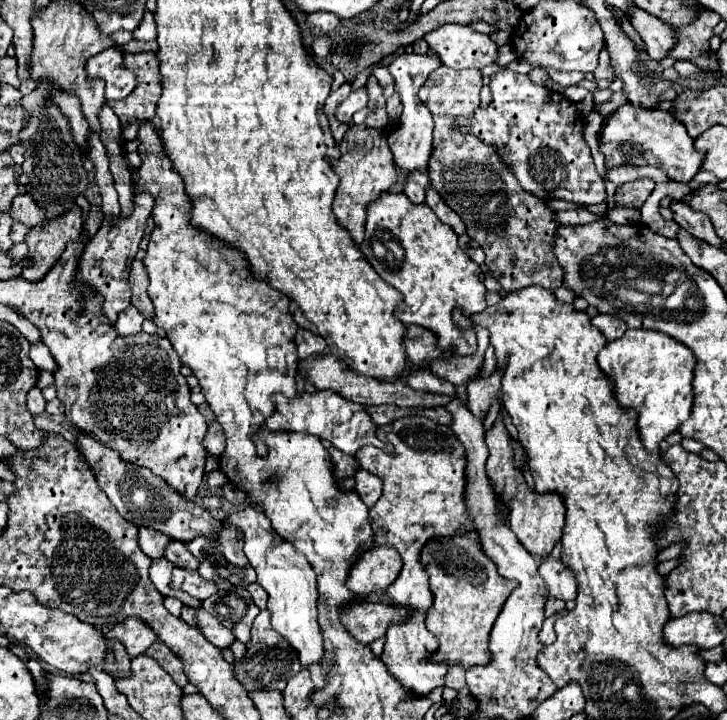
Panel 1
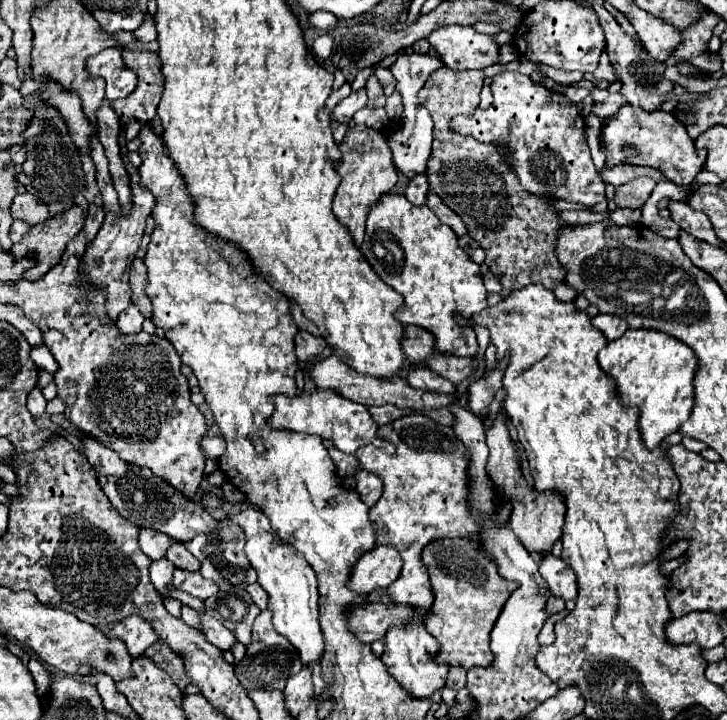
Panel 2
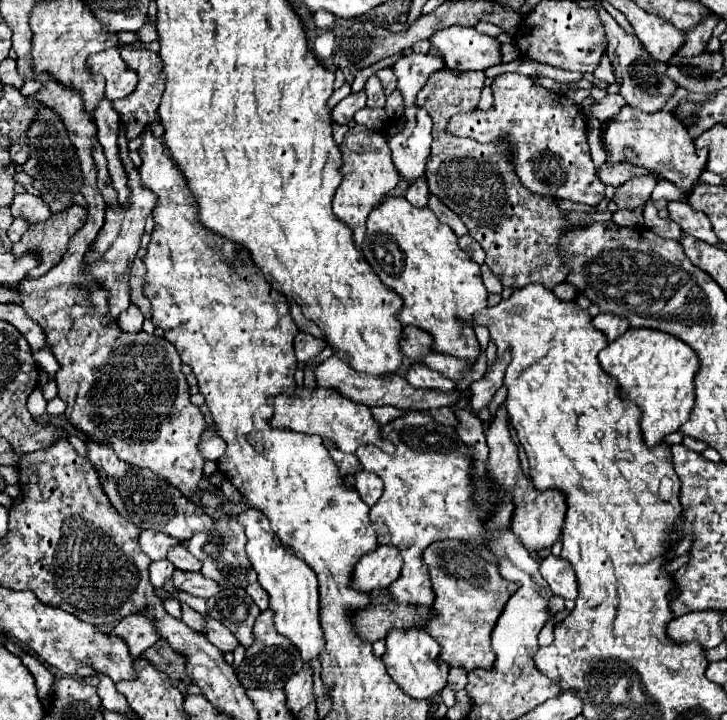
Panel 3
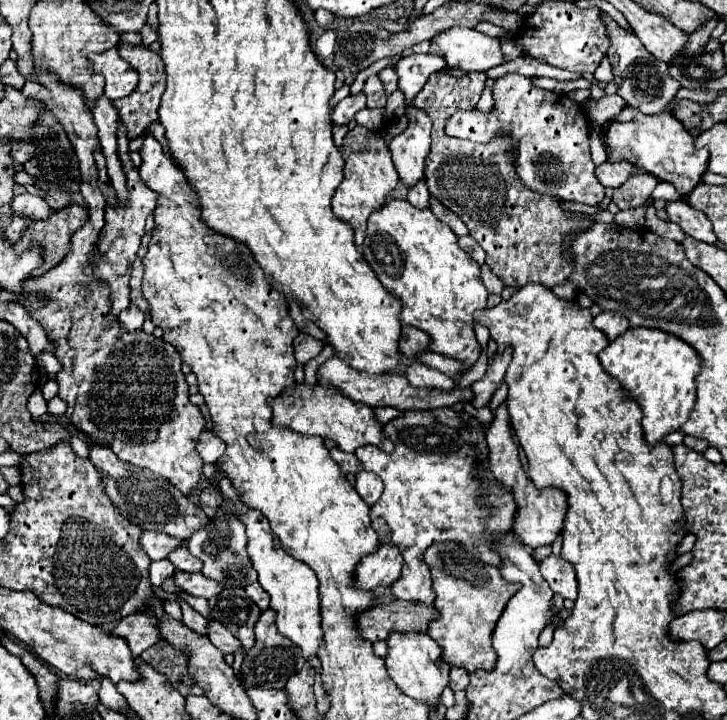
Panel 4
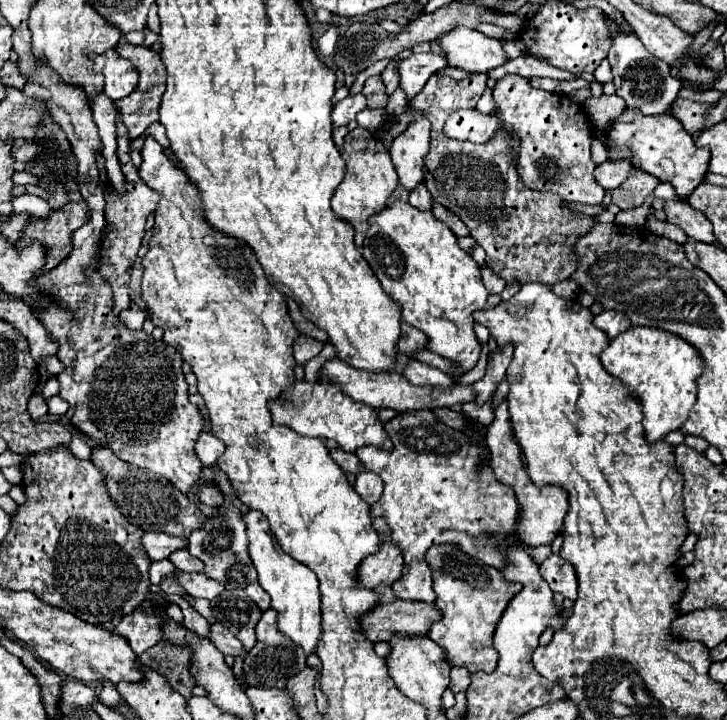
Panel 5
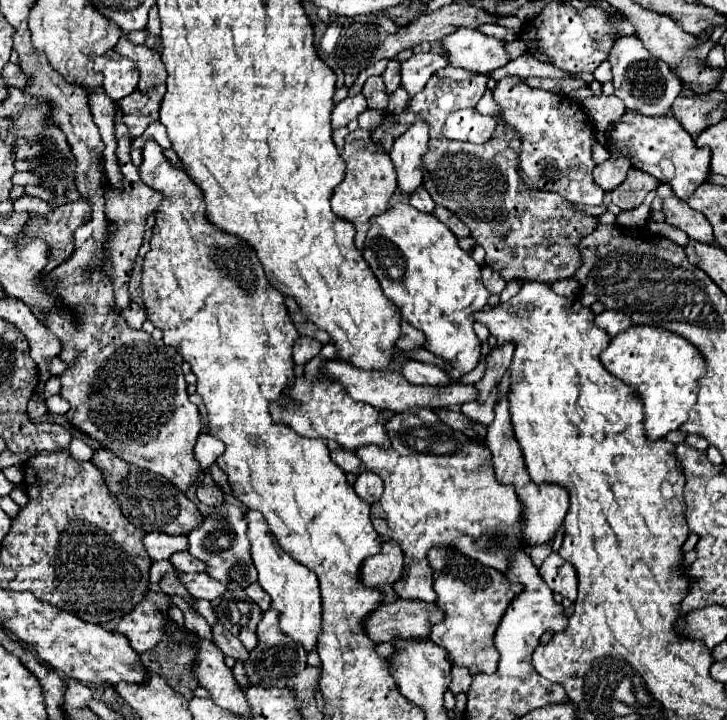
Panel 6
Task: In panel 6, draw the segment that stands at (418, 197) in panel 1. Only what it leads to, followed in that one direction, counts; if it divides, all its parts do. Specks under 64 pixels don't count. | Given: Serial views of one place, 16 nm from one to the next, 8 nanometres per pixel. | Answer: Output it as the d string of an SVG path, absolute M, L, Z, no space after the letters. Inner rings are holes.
M422 184L416 188L416 192L410 194L410 204L412 204L414 208L422 210L422 212L432 212L432 208L434 208L432 198L430 198L428 190L426 190Z

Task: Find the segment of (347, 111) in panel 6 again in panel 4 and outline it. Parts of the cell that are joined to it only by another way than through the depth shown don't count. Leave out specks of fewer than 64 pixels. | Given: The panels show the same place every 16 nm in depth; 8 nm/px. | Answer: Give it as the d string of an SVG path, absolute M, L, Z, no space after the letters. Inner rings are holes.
M358 92L358 94L350 94L348 98L344 98L342 102L338 102L332 110L332 122L334 124L348 124L350 120L354 120L354 114L358 110L366 108L366 94Z

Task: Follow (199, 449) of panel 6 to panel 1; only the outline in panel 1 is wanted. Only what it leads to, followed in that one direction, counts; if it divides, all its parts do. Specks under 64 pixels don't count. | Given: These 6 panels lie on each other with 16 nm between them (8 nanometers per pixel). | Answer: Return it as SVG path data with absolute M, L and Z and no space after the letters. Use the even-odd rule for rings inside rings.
M212 424L208 434L206 434L206 440L204 440L204 446L208 450L210 456L220 456L224 452L224 430L220 428L220 424Z

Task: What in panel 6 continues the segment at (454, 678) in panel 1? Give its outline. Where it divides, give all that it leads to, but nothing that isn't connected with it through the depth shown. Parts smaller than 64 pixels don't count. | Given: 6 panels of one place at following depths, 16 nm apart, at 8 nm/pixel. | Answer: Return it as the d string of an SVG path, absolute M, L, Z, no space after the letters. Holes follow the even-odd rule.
M452 666L452 684L450 684L450 690L454 694L458 692L466 692L468 686L470 686L472 678L470 678L470 672L466 668L460 668L460 666Z

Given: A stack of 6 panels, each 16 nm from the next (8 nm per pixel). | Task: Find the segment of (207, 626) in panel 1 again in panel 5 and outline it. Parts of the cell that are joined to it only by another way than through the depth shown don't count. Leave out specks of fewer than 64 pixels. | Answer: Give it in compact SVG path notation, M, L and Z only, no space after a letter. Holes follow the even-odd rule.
M212 622L210 624L210 640L224 654L230 654L230 656L242 654L242 656L246 656L246 650L240 644L240 640L228 628L224 628L220 622Z

